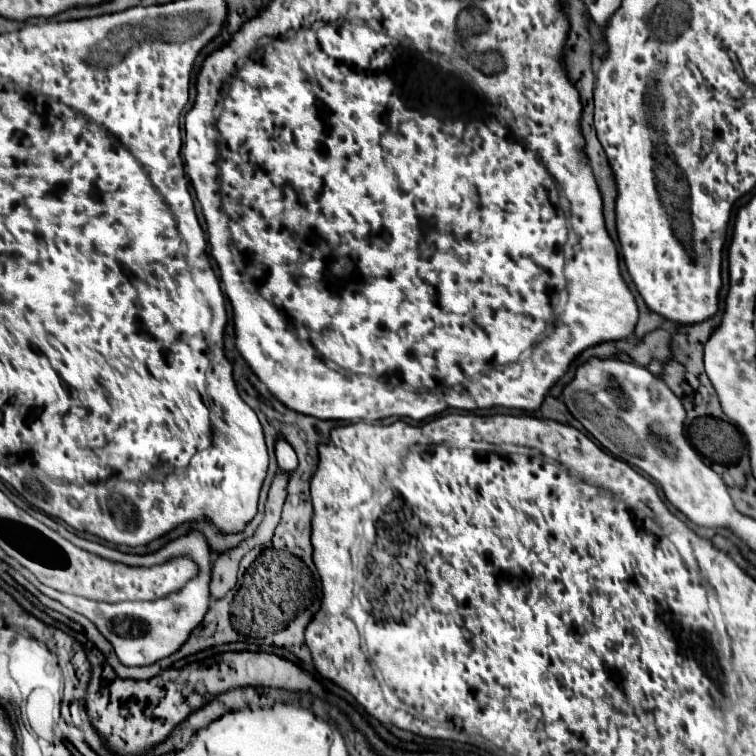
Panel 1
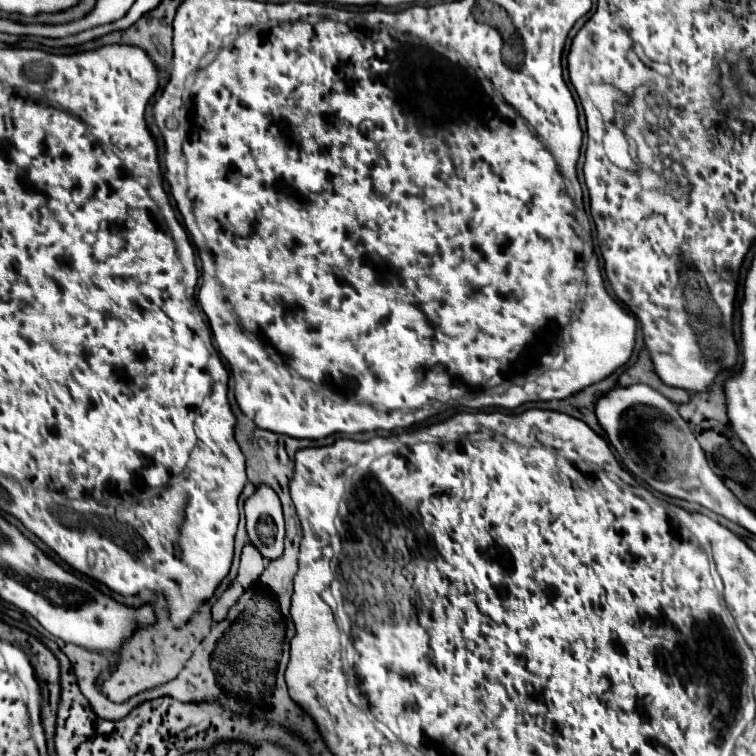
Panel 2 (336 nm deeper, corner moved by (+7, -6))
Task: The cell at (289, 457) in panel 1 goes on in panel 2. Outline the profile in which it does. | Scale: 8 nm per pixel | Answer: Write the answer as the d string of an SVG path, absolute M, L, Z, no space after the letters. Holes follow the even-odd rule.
M261 485L257 493L245 501L245 517L251 545L263 559L279 559L283 555L285 527L277 493L273 493L271 487Z

